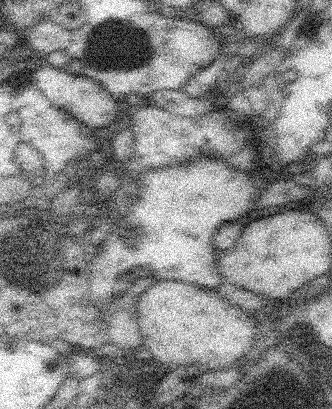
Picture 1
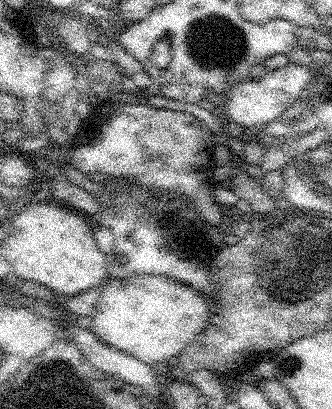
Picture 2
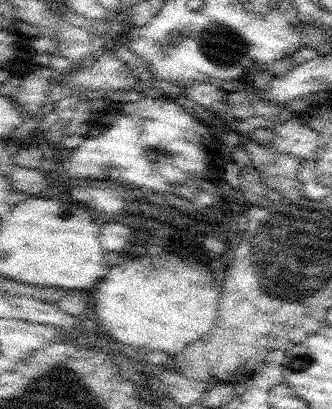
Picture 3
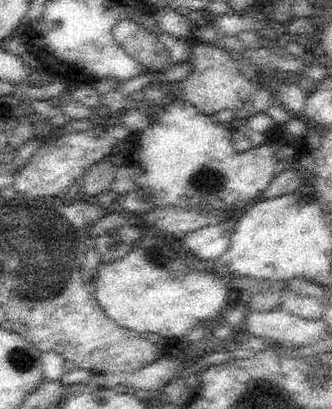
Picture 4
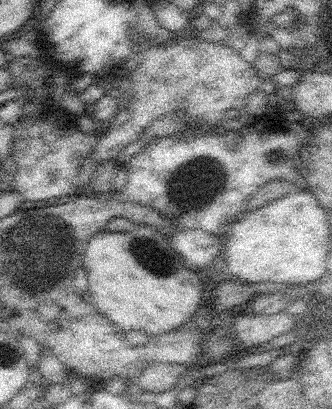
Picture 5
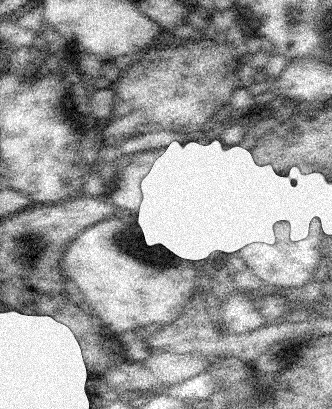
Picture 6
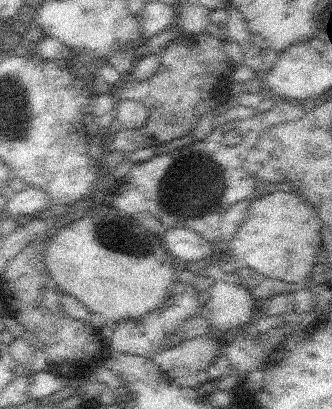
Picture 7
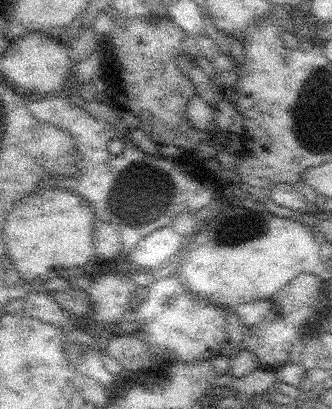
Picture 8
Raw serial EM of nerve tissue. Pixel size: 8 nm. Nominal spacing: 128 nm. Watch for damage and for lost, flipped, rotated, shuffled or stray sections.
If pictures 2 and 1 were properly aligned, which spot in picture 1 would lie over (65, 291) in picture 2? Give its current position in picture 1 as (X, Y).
(270, 290)

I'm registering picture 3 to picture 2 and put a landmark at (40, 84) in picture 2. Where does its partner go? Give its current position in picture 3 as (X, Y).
(44, 91)

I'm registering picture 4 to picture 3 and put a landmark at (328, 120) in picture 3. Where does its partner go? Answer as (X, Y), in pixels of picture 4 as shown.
(7, 118)

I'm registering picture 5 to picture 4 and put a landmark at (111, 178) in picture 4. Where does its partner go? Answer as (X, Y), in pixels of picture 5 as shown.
(108, 181)

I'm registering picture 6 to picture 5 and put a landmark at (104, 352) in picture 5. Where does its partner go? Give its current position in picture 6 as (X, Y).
(108, 356)

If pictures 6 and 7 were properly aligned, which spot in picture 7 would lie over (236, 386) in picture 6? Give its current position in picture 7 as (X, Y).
(240, 384)

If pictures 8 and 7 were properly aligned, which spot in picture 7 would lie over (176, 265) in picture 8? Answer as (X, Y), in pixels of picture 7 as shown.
(157, 264)

